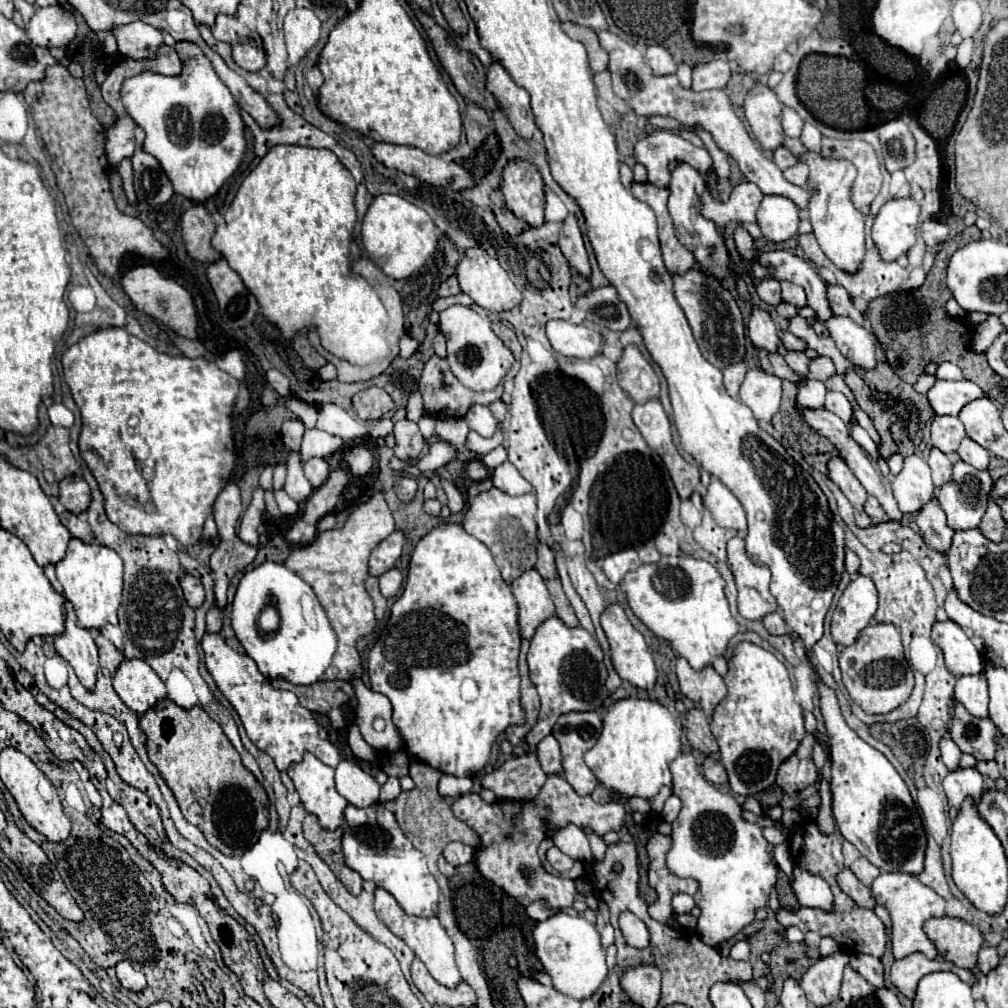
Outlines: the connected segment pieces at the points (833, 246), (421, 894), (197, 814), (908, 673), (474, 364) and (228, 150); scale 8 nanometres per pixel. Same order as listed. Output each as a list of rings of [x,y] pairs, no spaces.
[[[807,153],[799,161],[805,161],[811,169],[807,187],[809,189],[817,187],[817,191],[811,191],[811,201],[809,201],[809,219],[811,219],[817,243],[823,249],[823,253],[841,271],[855,275],[855,271],[859,271],[863,257],[865,257],[865,231],[863,231],[865,217],[853,207],[853,203],[849,199],[849,189],[851,189],[851,183],[855,179],[857,171],[849,161],[823,159],[817,153]]]
[[[375,803],[371,807],[359,809],[349,805],[345,809],[343,825],[343,853],[345,863],[361,875],[361,879],[371,879],[377,887],[389,891],[407,915],[437,915],[439,885],[429,873],[425,857],[413,847],[413,843],[403,835],[391,811]]]
[[[163,699],[149,709],[139,725],[147,735],[147,753],[167,787],[173,791],[183,817],[201,829],[205,839],[223,855],[241,857],[269,825],[269,799],[265,789],[243,767],[219,723],[201,707],[181,709]]]
[[[867,625],[853,645],[841,649],[839,667],[843,673],[843,685],[847,693],[865,713],[889,713],[901,703],[905,703],[911,695],[913,669],[905,659],[901,633],[895,625]]]
[[[453,305],[439,313],[439,331],[447,339],[447,361],[453,375],[473,391],[491,391],[495,389],[509,367],[513,365],[511,351],[503,345],[503,341],[491,331],[489,319],[477,315],[473,309],[463,305]]]
[[[183,41],[177,43],[175,49],[183,61],[183,73],[179,77],[141,73],[139,77],[131,77],[123,83],[121,97],[127,113],[147,133],[143,149],[161,163],[163,171],[173,183],[175,193],[191,201],[205,201],[211,199],[221,189],[221,185],[237,171],[241,157],[245,153],[245,133],[243,133],[245,125],[241,121],[239,111],[235,109],[235,99],[231,91],[217,77],[209,59],[201,53],[201,49],[195,43],[183,43]]]

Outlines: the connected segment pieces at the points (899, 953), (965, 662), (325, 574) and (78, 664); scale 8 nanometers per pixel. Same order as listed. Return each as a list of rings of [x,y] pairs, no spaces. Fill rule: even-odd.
[[[881,873],[871,887],[871,895],[873,899],[883,905],[889,915],[891,915],[891,943],[893,943],[893,955],[895,959],[903,959],[911,953],[923,953],[927,959],[935,959],[937,957],[937,949],[935,945],[927,939],[927,935],[923,933],[923,923],[929,917],[943,917],[945,911],[945,901],[929,887],[925,887],[923,883],[917,881],[915,875],[907,875],[907,873]]]
[[[937,621],[933,625],[931,637],[941,647],[945,655],[945,667],[949,669],[949,673],[953,673],[955,677],[983,673],[981,653],[975,649],[971,639],[965,635],[965,631],[957,623]]]
[[[375,491],[367,501],[361,501],[355,507],[355,511],[347,517],[341,529],[319,533],[313,543],[293,549],[285,561],[287,569],[297,573],[305,583],[313,587],[339,637],[339,647],[335,651],[333,663],[323,673],[323,679],[349,681],[351,677],[361,677],[363,673],[361,657],[355,649],[355,643],[357,639],[369,635],[375,627],[373,601],[363,587],[363,581],[367,577],[367,559],[377,543],[381,543],[393,531],[395,527],[391,523],[391,511],[385,503],[385,495],[383,491]]]
[[[65,603],[67,619],[65,619],[65,633],[55,637],[57,653],[75,669],[81,685],[87,691],[95,689],[99,659],[97,659],[97,645],[93,641],[93,633],[89,629],[77,627],[77,617],[73,613],[71,603]]]

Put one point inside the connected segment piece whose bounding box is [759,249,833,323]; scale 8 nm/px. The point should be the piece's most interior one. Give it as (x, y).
(782, 265)

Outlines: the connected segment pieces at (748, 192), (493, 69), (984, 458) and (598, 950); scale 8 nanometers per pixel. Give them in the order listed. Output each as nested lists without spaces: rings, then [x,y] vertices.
[[[737,183],[729,195],[727,203],[719,203],[719,207],[709,207],[709,201],[703,201],[701,213],[717,223],[719,231],[723,231],[725,223],[729,221],[749,221],[755,223],[755,211],[761,205],[763,193],[755,183]]]
[[[493,61],[487,69],[487,89],[495,95],[497,103],[505,111],[511,127],[517,131],[517,135],[529,139],[535,131],[535,117],[527,99],[527,91],[517,87],[511,75],[505,71],[505,67],[499,61]]]
[[[965,437],[961,441],[961,447],[957,449],[957,453],[965,463],[969,463],[969,465],[981,469],[981,471],[989,469],[989,451],[983,449],[981,445],[977,445],[973,439]]]
[[[567,913],[553,915],[533,929],[535,953],[545,967],[545,973],[553,979],[553,985],[559,993],[573,999],[591,999],[591,995],[601,987],[607,977],[605,951],[601,947],[601,937],[595,925],[583,917],[571,917]]]

